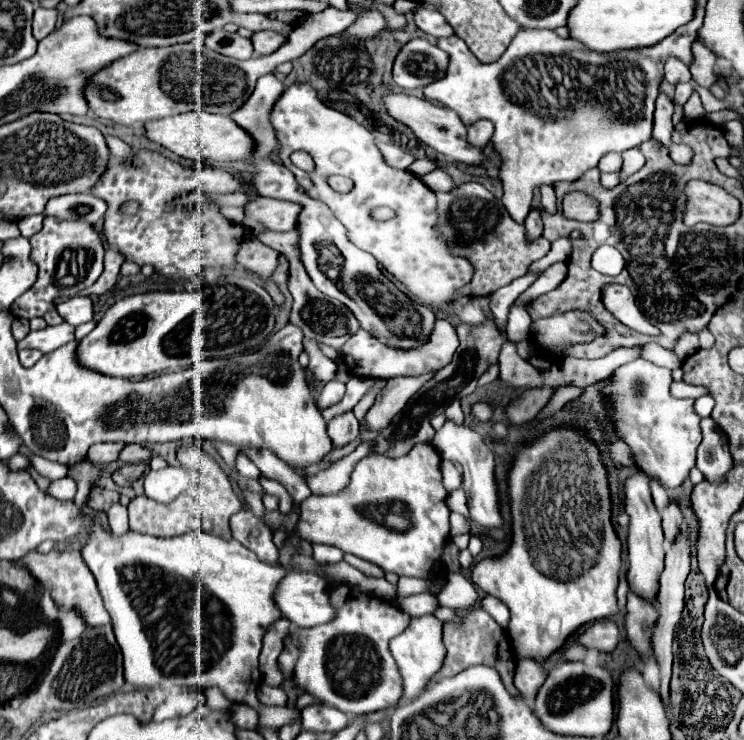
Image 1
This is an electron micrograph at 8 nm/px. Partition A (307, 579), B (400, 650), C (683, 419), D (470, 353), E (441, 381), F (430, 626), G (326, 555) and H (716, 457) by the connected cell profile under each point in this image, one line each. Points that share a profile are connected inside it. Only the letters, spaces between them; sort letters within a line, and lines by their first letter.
A
B F
C
D E
G
H

